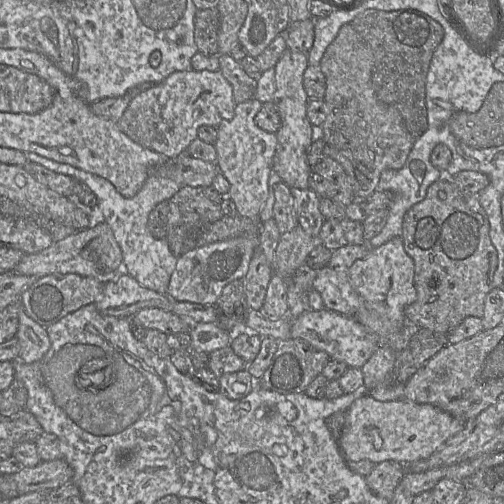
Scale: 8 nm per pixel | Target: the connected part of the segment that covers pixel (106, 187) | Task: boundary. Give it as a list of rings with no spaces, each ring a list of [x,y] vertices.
[[[25,152],[25,154],[30,162],[69,175],[86,184],[98,199],[98,214],[95,224],[106,221],[122,250],[122,272],[132,276],[140,285],[166,294],[178,257],[170,250],[163,229],[162,214],[166,214],[165,208],[168,207],[169,199],[182,188],[179,183],[165,175],[160,175],[162,170],[160,167],[156,167],[140,191],[134,197],[126,198],[117,191],[110,181],[101,176],[40,156],[34,152]]]

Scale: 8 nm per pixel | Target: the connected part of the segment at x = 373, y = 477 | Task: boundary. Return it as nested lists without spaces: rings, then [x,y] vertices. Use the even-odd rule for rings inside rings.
[[[386,460],[376,464],[365,479],[368,487],[376,496],[390,501],[395,488],[406,472],[402,463]]]

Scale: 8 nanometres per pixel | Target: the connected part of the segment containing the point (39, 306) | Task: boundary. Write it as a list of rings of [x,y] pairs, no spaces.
[[[75,273],[50,274],[40,277],[25,290],[19,302],[30,318],[43,327],[48,327],[81,307],[95,303],[103,291],[103,285],[95,278]]]

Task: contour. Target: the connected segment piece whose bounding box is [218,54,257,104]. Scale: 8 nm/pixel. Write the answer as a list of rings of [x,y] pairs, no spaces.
[[[219,54],[220,71],[231,84],[236,104],[255,97],[257,80],[250,77],[230,54]]]

